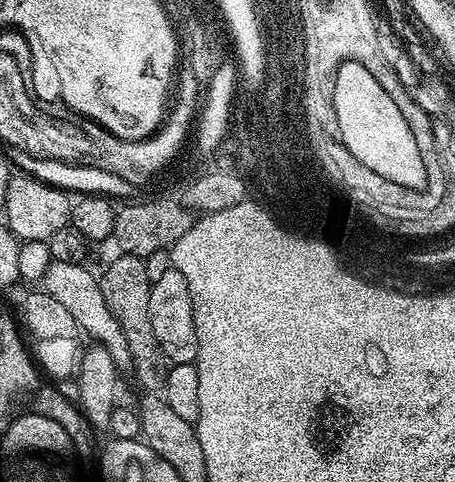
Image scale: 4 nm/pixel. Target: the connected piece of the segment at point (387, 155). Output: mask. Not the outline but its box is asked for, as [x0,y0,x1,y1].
[334,62,428,190]

